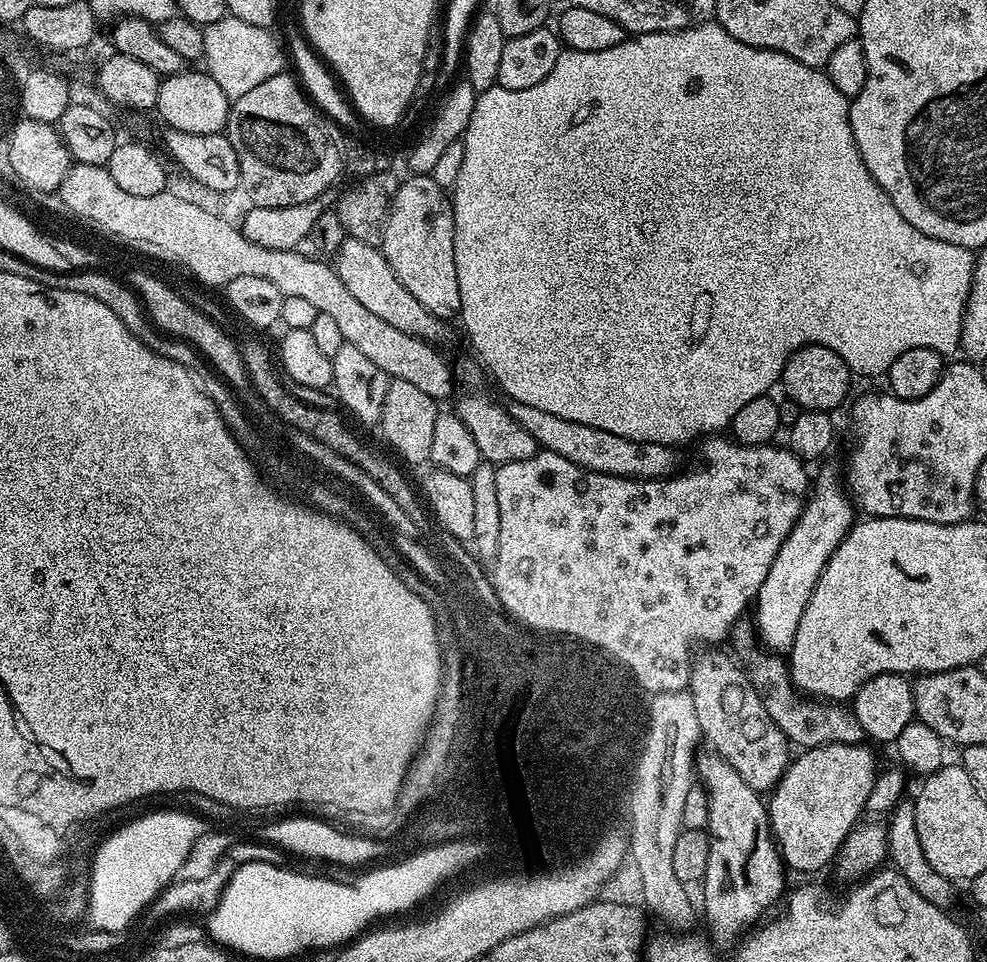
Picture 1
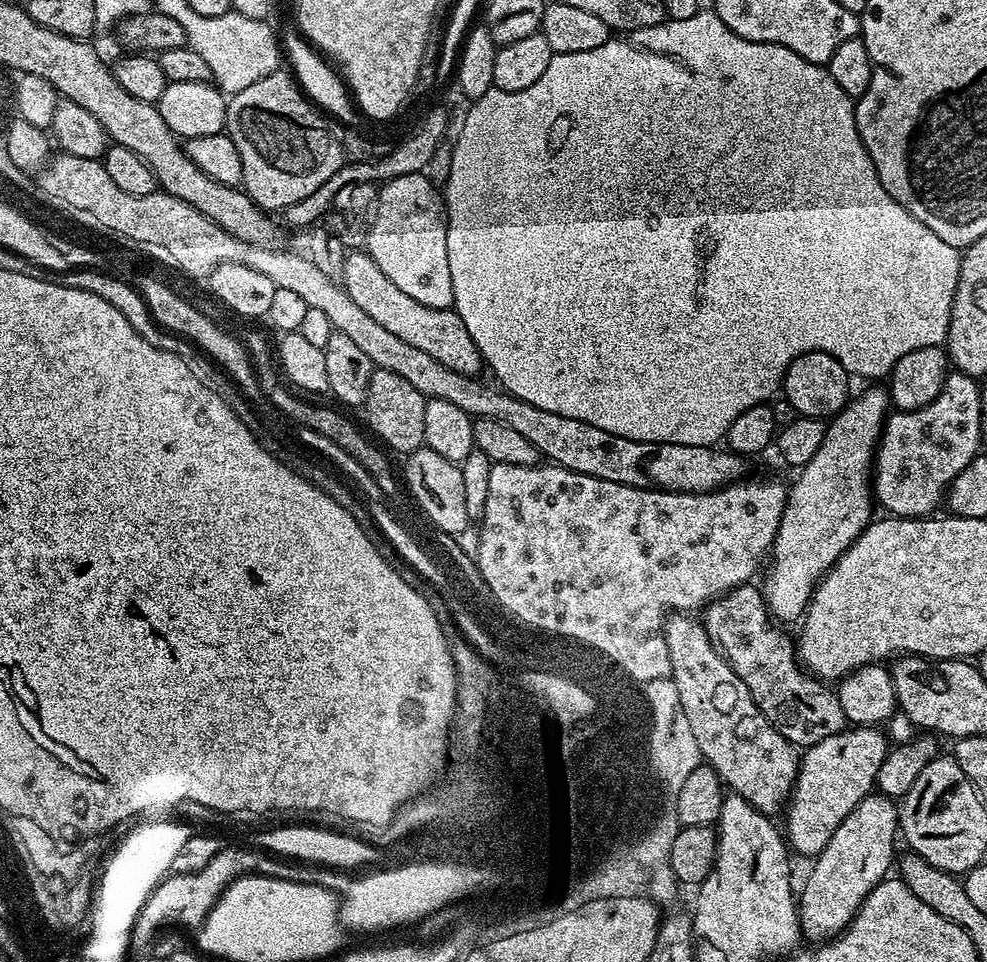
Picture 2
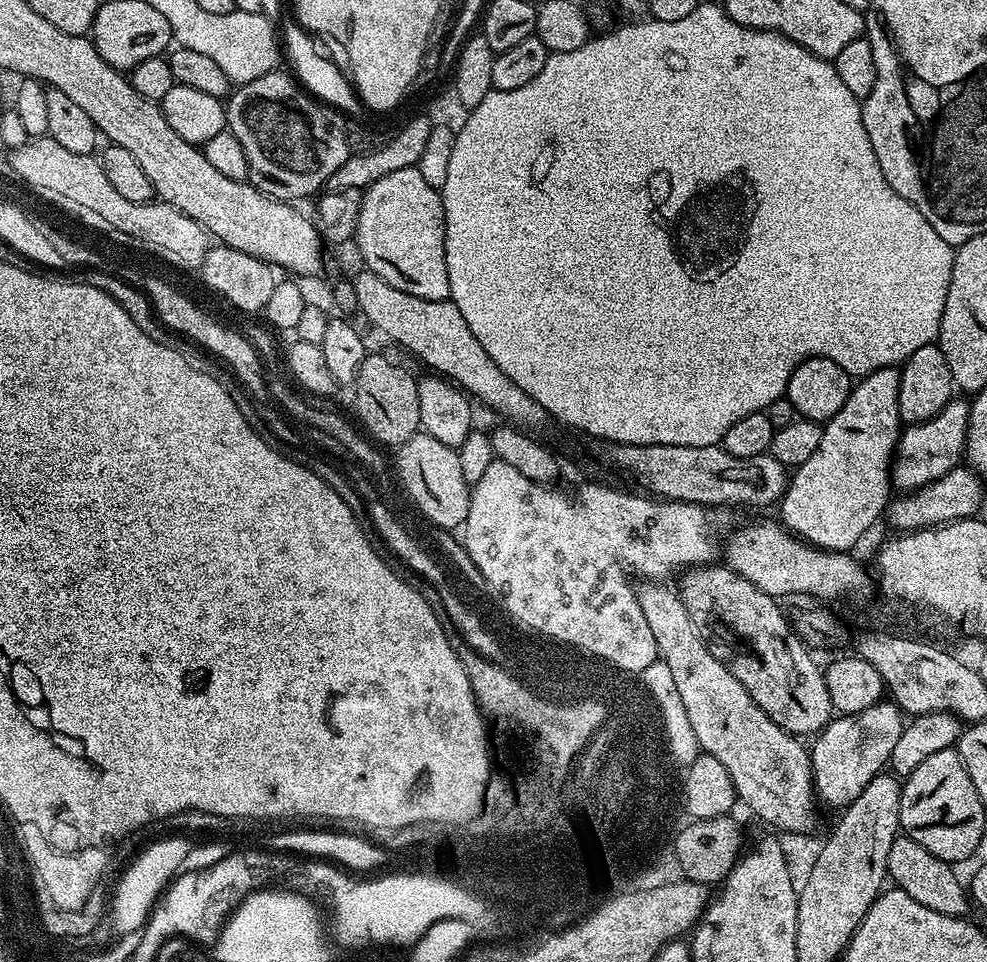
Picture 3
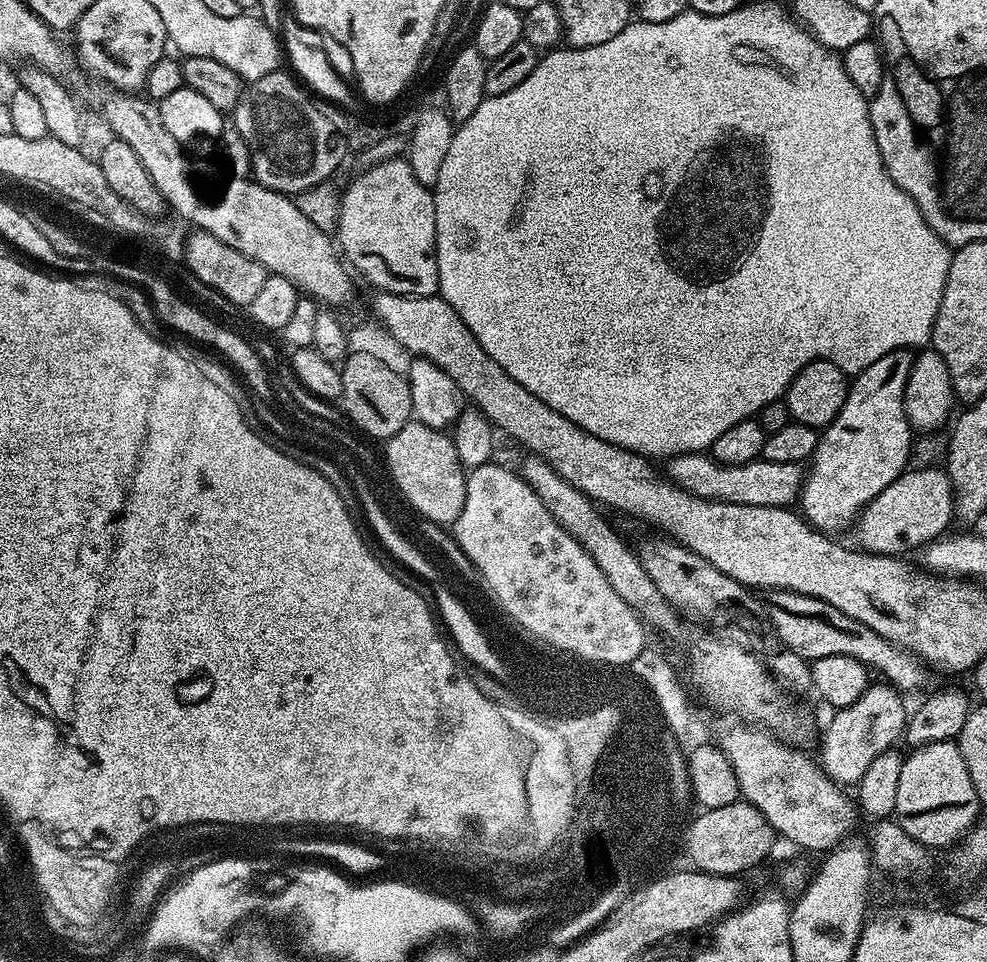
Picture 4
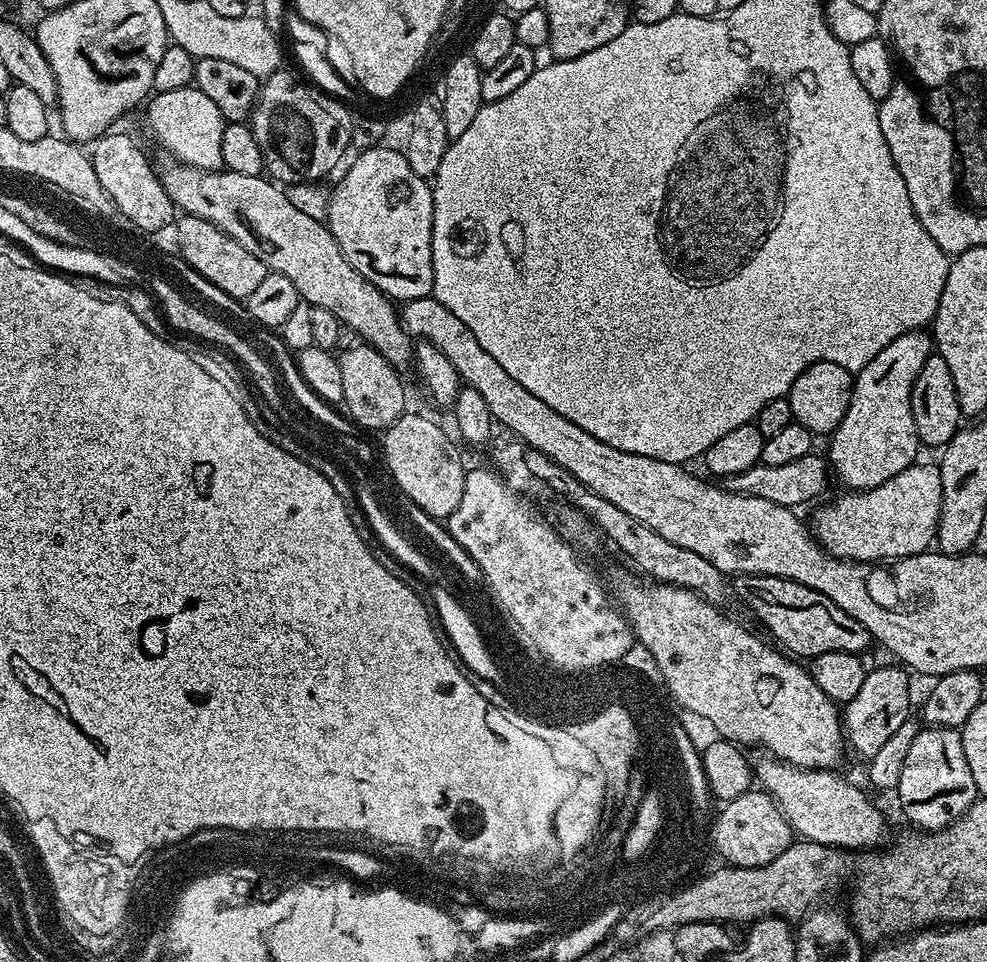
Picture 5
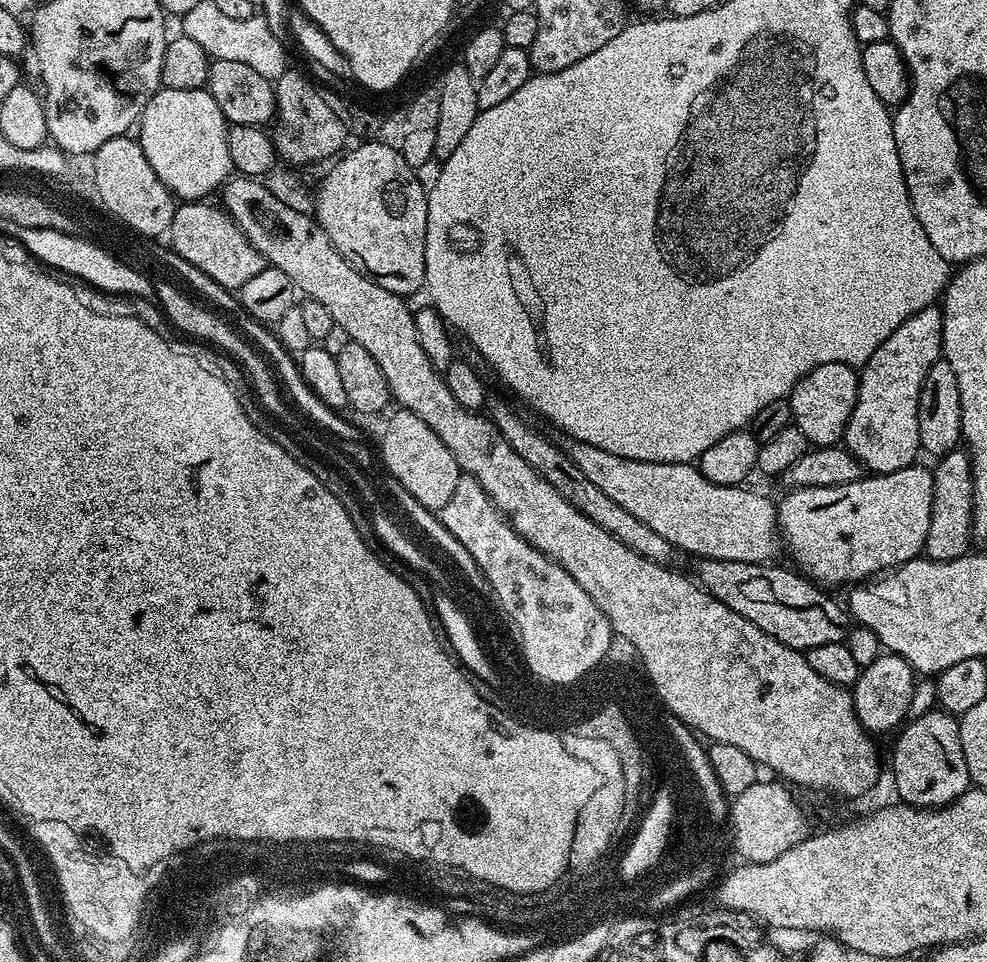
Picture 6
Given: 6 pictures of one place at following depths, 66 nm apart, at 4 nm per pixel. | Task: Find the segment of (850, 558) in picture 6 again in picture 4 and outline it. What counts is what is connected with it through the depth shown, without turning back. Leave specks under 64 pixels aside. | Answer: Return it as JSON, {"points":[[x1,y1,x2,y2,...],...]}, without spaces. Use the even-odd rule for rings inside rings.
{"points":[[916,466,898,477,878,498,874,498,864,508,854,524,856,536,860,539,859,547,866,552,877,552,879,556,899,557,901,554,908,554,911,548,923,549,934,540,940,539,949,531,948,523,953,523,956,511,956,493,953,489,947,471,940,466]]}

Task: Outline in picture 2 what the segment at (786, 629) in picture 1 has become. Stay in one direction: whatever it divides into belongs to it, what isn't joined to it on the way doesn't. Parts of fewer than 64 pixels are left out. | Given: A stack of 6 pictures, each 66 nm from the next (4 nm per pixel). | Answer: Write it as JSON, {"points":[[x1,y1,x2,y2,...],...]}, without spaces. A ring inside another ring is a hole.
{"points":[[868,386,861,396,853,395,845,404,844,409,837,416,831,417,827,421,824,437,822,438,822,446,818,446,818,451,815,452,814,458,810,458,810,462,806,462,803,468,799,469,796,481,791,481,788,490,788,502,784,507,784,514,782,522,778,526,778,534,776,540,773,542,770,549,770,561,772,560,772,569,768,572,768,577,765,578,764,584,762,583,762,595,764,601,768,604,768,611,772,613,777,621,784,622,783,620,796,620,799,621,804,613,808,610,808,602,812,599,812,593,815,592,817,584,824,578,824,573,829,572,836,564,836,560,842,555,846,549,851,546,862,533,865,528,872,523,874,519,874,489,870,483,874,475,874,461,876,459,876,446,880,442,880,435,884,433,884,422,890,415,890,397,887,387,884,386]]}

